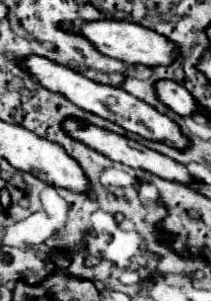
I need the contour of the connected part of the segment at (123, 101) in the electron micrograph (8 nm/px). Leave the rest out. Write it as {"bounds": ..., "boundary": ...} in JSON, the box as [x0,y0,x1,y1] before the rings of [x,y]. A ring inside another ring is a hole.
{"bounds":[23,56,191,150],"boundary":[[[29,56],[23,60],[23,64],[27,66],[29,74],[37,78],[37,82],[41,86],[45,86],[47,90],[51,92],[61,92],[63,96],[67,96],[73,104],[77,104],[79,108],[87,110],[87,112],[93,112],[105,120],[111,120],[115,124],[119,124],[121,128],[133,132],[133,134],[139,134],[141,138],[145,140],[153,140],[153,142],[161,142],[165,146],[171,146],[175,150],[187,150],[191,146],[191,140],[179,130],[177,122],[173,122],[169,116],[157,112],[153,106],[149,106],[147,102],[131,96],[129,92],[121,90],[121,88],[115,88],[115,86],[105,86],[105,84],[97,84],[81,74],[77,74],[75,70],[67,68],[67,66],[61,66],[57,62],[51,62],[47,58],[39,58],[39,56]]]}

